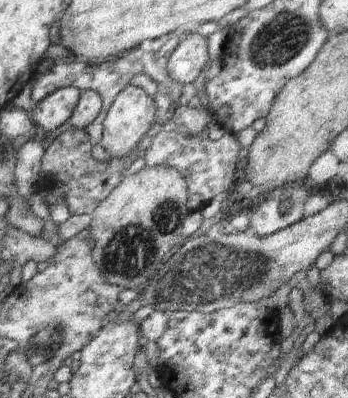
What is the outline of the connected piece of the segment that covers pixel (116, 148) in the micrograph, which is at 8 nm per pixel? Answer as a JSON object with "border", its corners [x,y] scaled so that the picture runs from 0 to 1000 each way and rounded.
{"border":[[[371,211],[330,246],[330,254],[310,279],[310,289],[305,289],[287,367],[299,369],[322,389],[319,399],[351,394],[359,399],[379,397],[411,342],[445,327],[445,279],[445,254],[402,219]]]}

